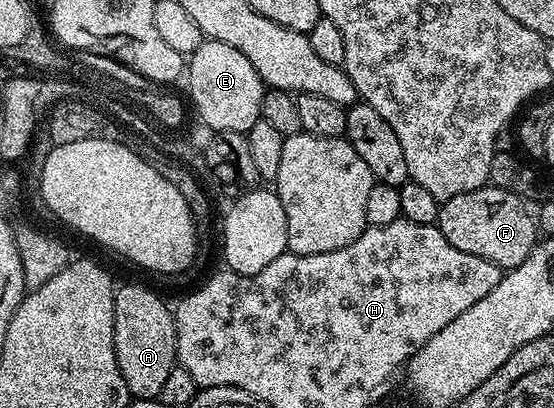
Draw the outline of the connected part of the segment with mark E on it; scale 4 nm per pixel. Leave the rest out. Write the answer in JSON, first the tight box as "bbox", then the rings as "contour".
{"bbox":[185,39,265,134],"contour":[[[204,39],[189,55],[185,65],[185,82],[191,92],[191,101],[199,112],[198,120],[220,133],[233,131],[246,134],[253,123],[261,120],[265,86],[253,63],[229,47],[229,43]]]}

